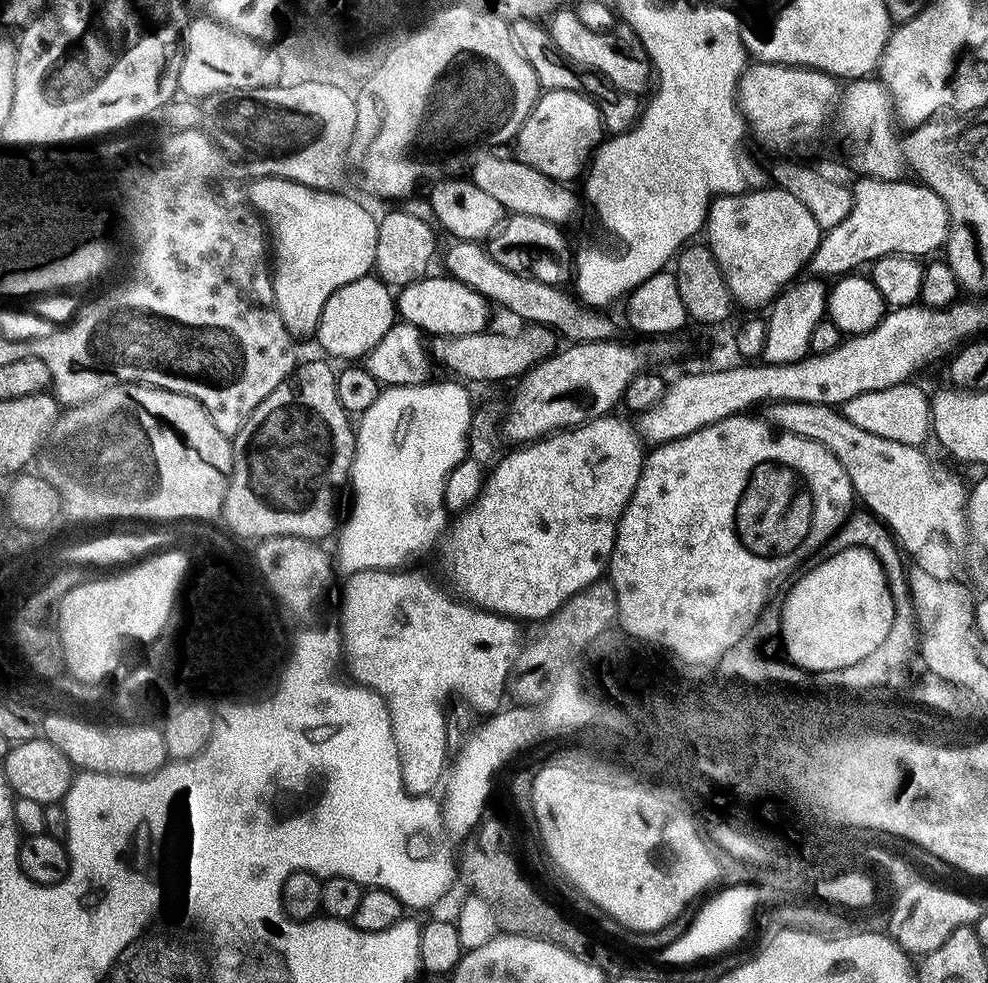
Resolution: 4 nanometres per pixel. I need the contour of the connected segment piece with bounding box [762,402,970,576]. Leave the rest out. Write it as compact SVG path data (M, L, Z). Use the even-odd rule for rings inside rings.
M774 402L763 405L762 419L777 433L785 432L800 436L803 440L813 440L822 445L838 462L842 462L842 470L852 483L852 491L865 509L877 520L882 520L888 531L895 536L901 549L909 557L916 559L916 568L929 567L939 576L949 575L948 564L956 560L960 551L965 551L969 543L968 535L968 498L969 489L947 468L936 460L931 460L923 451L923 447L902 442L890 442L890 438L878 438L878 434L870 434L870 430L862 430L846 418L839 407L818 402Z

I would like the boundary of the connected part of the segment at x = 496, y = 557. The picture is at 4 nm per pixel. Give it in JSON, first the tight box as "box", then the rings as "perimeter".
{"box":[443,414,646,622],"perimeter":[[[609,414],[508,451],[512,452],[495,461],[496,469],[487,473],[474,503],[451,521],[443,537],[447,583],[467,603],[485,612],[510,616],[517,622],[544,622],[573,595],[605,575],[616,528],[640,477],[646,448],[633,425]]]}

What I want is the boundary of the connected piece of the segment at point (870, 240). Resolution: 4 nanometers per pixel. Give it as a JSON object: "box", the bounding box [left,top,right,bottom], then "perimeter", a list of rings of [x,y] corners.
{"box":[806,178,948,278],"perimeter":[[[864,178],[860,185],[851,189],[852,205],[846,218],[838,225],[825,231],[820,244],[814,250],[806,265],[806,272],[812,278],[839,278],[855,273],[863,266],[883,256],[915,256],[928,258],[945,247],[948,238],[948,211],[935,187],[915,184],[915,179],[877,180]]]}

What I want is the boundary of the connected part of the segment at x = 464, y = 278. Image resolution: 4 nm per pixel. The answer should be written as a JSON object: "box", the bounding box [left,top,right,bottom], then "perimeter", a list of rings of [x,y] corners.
{"box":[444,240,617,342],"perimeter":[[[456,240],[444,252],[444,268],[453,280],[465,284],[478,294],[482,294],[489,305],[505,308],[504,312],[518,315],[520,319],[532,324],[543,324],[553,329],[568,342],[586,340],[610,340],[617,335],[616,328],[608,314],[591,310],[571,295],[562,292],[562,288],[554,284],[543,284],[541,280],[514,270],[506,270],[498,266],[490,258],[487,247],[471,240]]]}

